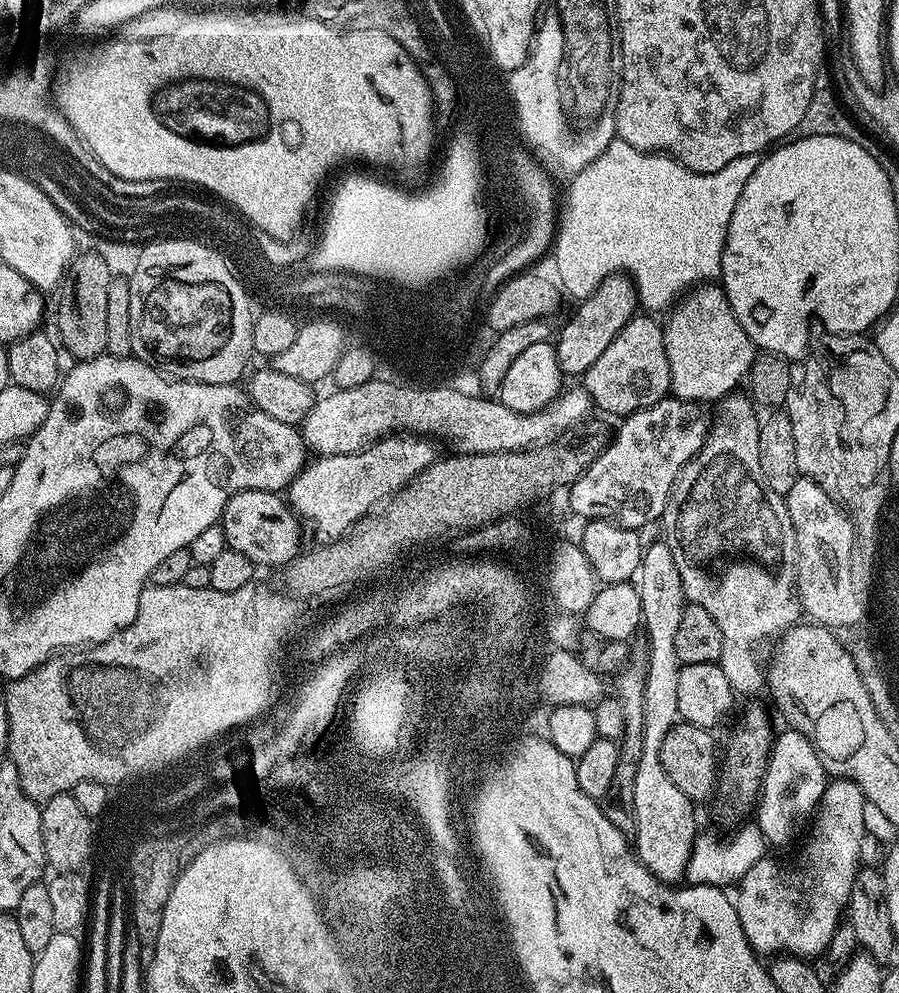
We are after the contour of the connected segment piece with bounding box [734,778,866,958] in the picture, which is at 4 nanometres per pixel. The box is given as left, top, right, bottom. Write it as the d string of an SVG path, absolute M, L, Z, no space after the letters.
M833 779L825 788L820 806L816 809L814 823L810 828L812 841L805 846L796 868L783 868L782 865L775 864L772 858L765 858L756 862L740 879L740 893L735 893L734 896L736 913L742 922L742 930L746 930L746 938L756 953L772 952L771 954L787 954L801 958L816 958L812 956L819 952L820 955L827 953L830 938L834 938L845 915L855 876L862 867L860 851L864 848L864 840L866 841L865 803L864 791L853 780Z

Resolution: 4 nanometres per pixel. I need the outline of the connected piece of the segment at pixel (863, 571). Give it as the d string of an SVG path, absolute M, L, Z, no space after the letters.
M797 475L794 486L790 486L787 496L783 497L786 510L790 514L790 522L794 526L794 538L796 539L796 590L800 598L801 609L805 613L808 612L813 621L818 624L824 625L825 628L831 628L834 624L840 624L846 629L853 622L862 622L869 619L870 612L868 612L868 603L872 600L872 576L874 580L874 568L872 572L872 564L866 557L860 554L861 541L856 534L856 528L852 524L852 519L848 517L847 512L840 507L836 501L830 498L830 494L826 494L826 490L822 490L822 486L818 486L818 482L814 482L810 478L802 475Z

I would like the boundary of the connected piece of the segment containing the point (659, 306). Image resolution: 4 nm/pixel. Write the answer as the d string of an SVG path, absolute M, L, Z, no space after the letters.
M617 138L602 150L602 154L598 154L598 162L597 177L588 178L588 193L586 188L573 217L566 219L565 233L559 229L555 233L556 272L560 275L558 284L567 295L569 292L576 296L577 301L585 300L606 278L627 274L636 286L639 307L649 313L660 314L660 311L671 309L685 292L697 284L712 282L719 277L730 214L734 214L734 206L738 206L738 198L742 198L742 190L746 182L750 182L750 174L754 174L761 162L759 155L734 158L734 162L726 162L726 166L717 172L691 172L671 156L639 152Z

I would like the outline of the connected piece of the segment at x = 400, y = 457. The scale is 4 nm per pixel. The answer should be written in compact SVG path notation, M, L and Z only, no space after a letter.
M389 434L359 452L309 459L286 489L288 507L312 527L318 541L339 540L373 509L383 505L435 463L438 453L432 444L435 443L431 439L416 434Z

